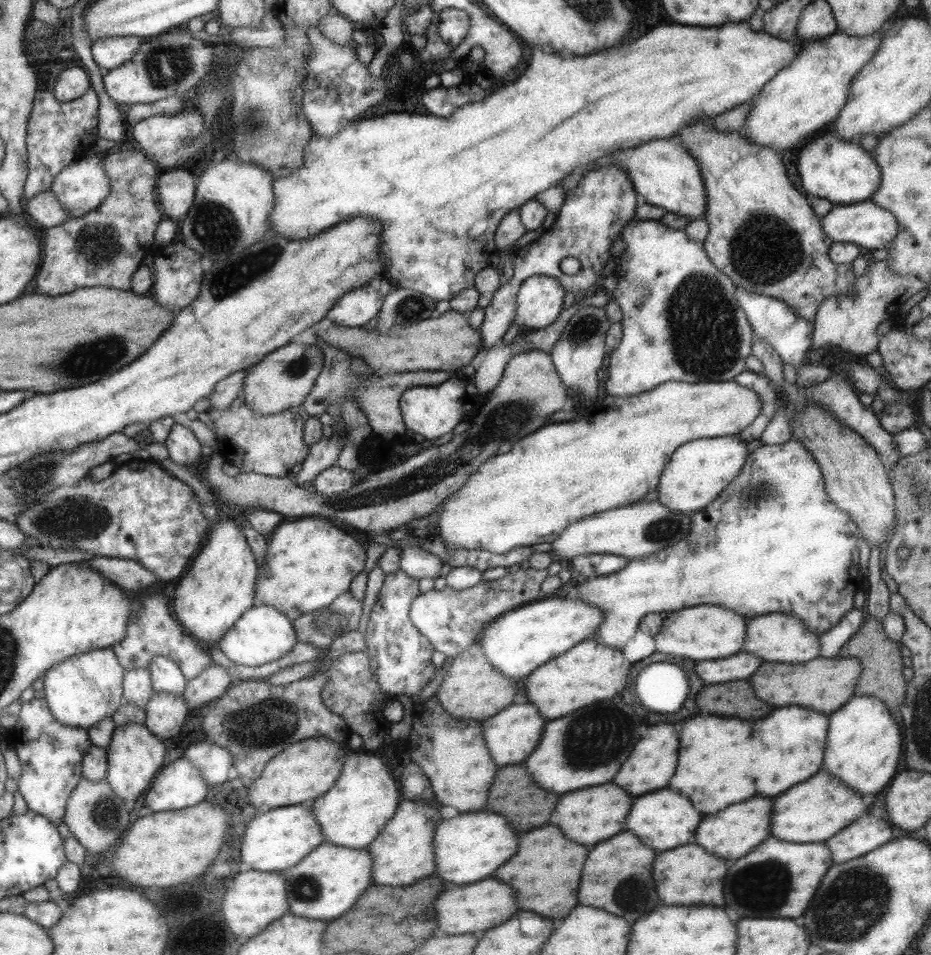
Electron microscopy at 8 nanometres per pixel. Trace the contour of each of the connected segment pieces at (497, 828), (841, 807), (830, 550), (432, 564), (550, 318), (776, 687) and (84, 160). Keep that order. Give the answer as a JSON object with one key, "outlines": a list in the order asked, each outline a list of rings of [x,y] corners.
{"outlines":[[[[485,810],[471,814],[447,814],[437,823],[433,835],[433,853],[435,853],[437,876],[453,884],[471,884],[483,880],[495,872],[509,856],[515,854],[519,844],[518,830],[502,814]]],[[[821,768],[805,782],[773,798],[770,834],[787,842],[826,842],[859,817],[865,806],[861,794]]],[[[790,439],[783,444],[776,445],[761,445],[747,453],[746,461],[739,469],[739,472],[723,487],[717,496],[713,499],[713,511],[711,506],[707,505],[699,511],[701,514],[699,520],[691,520],[689,522],[689,534],[678,540],[669,548],[664,548],[648,554],[645,558],[637,558],[627,562],[627,566],[619,572],[602,575],[589,580],[585,580],[579,588],[577,588],[577,598],[579,602],[593,604],[597,609],[601,609],[603,620],[597,626],[595,635],[591,636],[594,641],[603,642],[607,646],[623,646],[638,630],[638,624],[643,615],[649,612],[671,612],[671,610],[681,610],[685,606],[697,606],[697,604],[717,604],[717,606],[725,606],[735,610],[737,614],[741,614],[748,620],[761,614],[785,612],[799,618],[804,622],[809,632],[813,634],[829,631],[832,626],[848,611],[853,609],[853,600],[851,598],[853,590],[853,582],[851,574],[849,574],[849,566],[851,563],[851,550],[857,546],[857,540],[860,532],[856,524],[849,518],[847,513],[844,513],[838,506],[835,506],[831,499],[824,491],[824,480],[819,468],[819,465],[813,460],[811,453],[803,450],[801,443],[797,440]]],[[[413,544],[399,548],[399,569],[410,578],[435,578],[441,570],[442,559]]],[[[552,276],[526,278],[514,296],[518,323],[529,330],[549,326],[560,315],[563,296],[564,287]]],[[[815,658],[805,664],[785,664],[785,662],[763,662],[761,668],[751,676],[755,696],[775,706],[807,706],[819,712],[833,712],[839,709],[854,694],[857,679],[861,674],[861,663],[858,658]]],[[[87,150],[59,171],[59,174],[53,179],[49,190],[57,197],[57,200],[63,205],[64,210],[70,214],[70,217],[95,212],[96,208],[109,194],[110,180],[101,168],[101,158],[101,154]]]]}

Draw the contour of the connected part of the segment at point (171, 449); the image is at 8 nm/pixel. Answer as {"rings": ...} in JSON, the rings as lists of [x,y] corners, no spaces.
{"rings":[[[173,423],[169,434],[162,438],[162,442],[168,450],[168,459],[175,464],[187,466],[201,456],[197,438],[185,426]]]}

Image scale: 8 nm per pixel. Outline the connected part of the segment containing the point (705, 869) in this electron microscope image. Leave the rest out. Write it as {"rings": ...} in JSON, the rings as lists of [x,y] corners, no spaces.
{"rings":[[[697,843],[677,846],[656,854],[653,860],[653,882],[663,904],[709,904],[709,906],[725,906],[723,902],[723,878],[725,878],[725,860],[715,858],[716,854],[697,846]]]}

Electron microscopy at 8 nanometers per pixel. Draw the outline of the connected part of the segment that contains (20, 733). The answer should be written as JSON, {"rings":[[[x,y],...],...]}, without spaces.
{"rings":[[[31,698],[29,702],[21,703],[19,717],[10,729],[6,729],[4,738],[8,745],[15,750],[20,762],[20,775],[16,780],[18,792],[26,802],[26,810],[45,817],[51,824],[59,824],[64,820],[64,810],[70,792],[82,779],[82,758],[90,747],[86,729],[59,724],[51,715],[45,698]]]}

